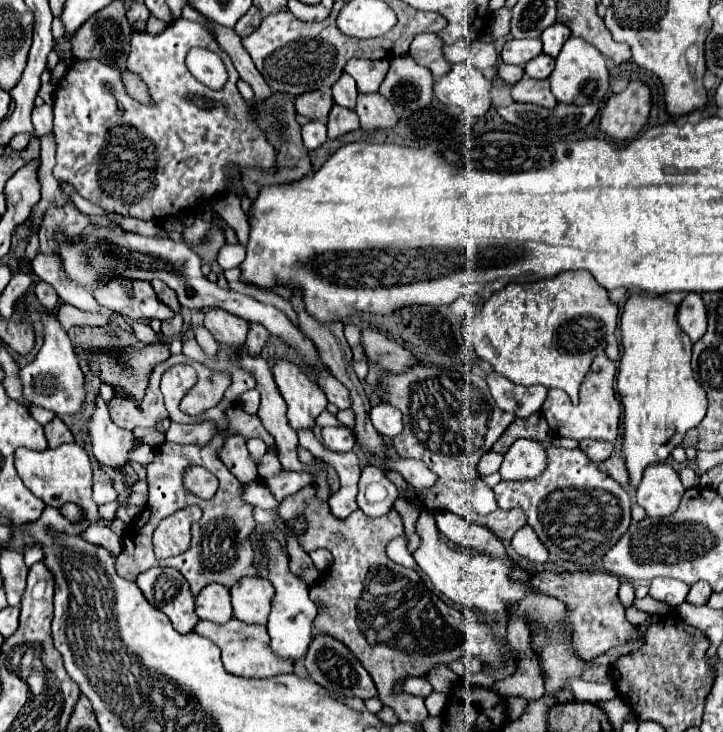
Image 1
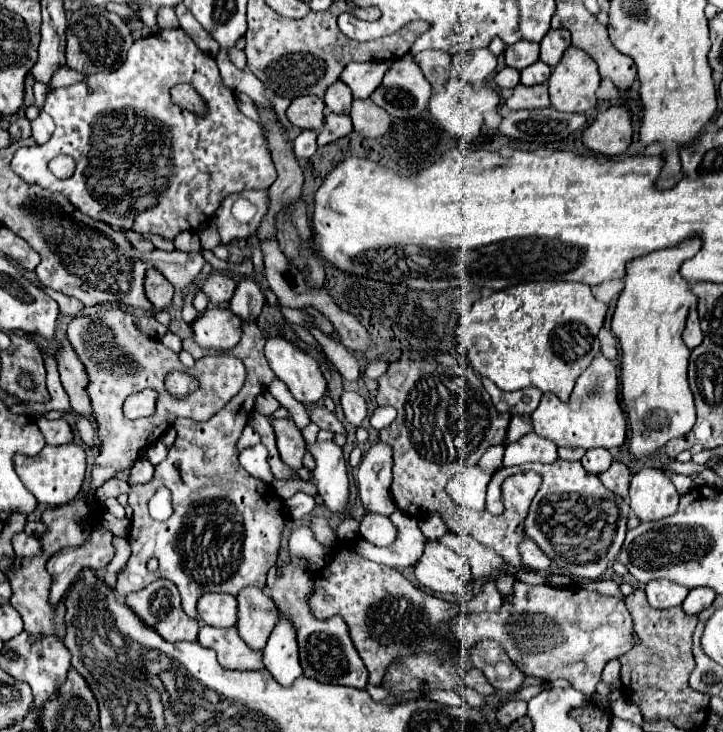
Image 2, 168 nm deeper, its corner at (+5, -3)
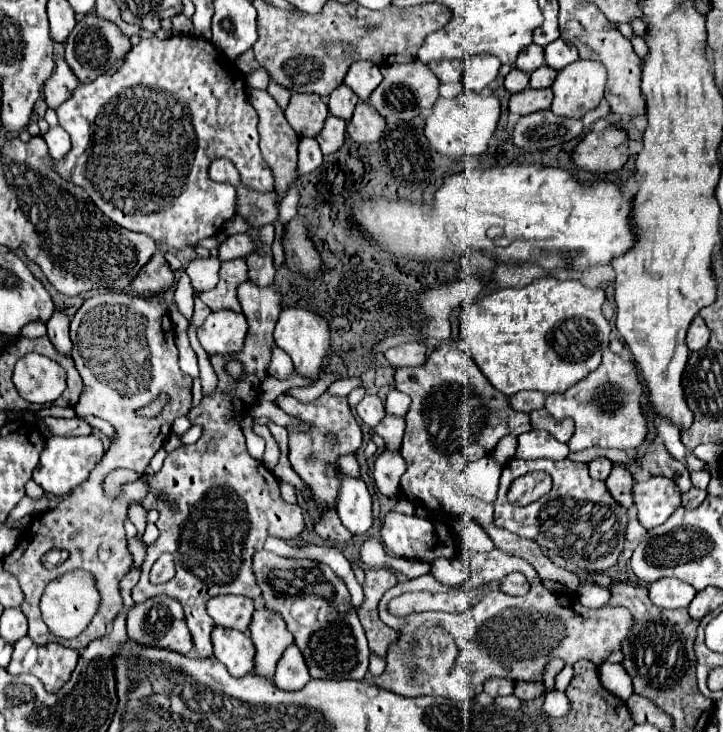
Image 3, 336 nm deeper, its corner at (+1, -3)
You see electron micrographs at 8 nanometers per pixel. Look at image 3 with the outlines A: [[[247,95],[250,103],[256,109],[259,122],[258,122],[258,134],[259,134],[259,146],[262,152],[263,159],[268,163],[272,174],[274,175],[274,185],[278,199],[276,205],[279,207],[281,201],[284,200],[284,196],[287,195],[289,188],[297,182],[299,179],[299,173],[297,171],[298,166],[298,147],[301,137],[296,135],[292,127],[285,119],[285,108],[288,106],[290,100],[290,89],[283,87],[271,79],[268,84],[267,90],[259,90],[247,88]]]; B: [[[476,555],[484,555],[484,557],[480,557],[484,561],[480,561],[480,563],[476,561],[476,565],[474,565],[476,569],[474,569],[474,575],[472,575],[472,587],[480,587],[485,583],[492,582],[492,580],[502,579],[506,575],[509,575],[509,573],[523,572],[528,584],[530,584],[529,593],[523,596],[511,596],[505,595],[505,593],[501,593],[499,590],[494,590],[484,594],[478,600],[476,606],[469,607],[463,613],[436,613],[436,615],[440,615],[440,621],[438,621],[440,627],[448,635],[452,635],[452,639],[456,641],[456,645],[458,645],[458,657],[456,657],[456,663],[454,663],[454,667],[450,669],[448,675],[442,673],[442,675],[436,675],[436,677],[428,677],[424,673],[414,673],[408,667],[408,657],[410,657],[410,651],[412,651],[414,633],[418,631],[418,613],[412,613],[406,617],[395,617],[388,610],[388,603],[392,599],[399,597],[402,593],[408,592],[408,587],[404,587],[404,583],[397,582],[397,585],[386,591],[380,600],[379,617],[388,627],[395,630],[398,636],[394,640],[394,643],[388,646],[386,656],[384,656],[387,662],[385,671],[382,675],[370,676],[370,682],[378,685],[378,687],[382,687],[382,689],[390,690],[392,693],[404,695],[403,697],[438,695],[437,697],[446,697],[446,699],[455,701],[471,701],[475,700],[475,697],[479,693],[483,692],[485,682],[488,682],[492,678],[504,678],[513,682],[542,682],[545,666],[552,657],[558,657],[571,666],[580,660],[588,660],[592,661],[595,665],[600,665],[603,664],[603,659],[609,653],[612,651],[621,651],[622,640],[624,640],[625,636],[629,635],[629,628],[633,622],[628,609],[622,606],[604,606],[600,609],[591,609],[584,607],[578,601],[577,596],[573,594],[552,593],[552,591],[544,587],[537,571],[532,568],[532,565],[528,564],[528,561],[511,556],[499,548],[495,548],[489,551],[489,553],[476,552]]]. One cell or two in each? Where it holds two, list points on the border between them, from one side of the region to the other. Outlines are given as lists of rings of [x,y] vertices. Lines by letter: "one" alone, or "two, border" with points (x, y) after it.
A: two, border (267, 90), (266, 92), (284, 110)
B: one

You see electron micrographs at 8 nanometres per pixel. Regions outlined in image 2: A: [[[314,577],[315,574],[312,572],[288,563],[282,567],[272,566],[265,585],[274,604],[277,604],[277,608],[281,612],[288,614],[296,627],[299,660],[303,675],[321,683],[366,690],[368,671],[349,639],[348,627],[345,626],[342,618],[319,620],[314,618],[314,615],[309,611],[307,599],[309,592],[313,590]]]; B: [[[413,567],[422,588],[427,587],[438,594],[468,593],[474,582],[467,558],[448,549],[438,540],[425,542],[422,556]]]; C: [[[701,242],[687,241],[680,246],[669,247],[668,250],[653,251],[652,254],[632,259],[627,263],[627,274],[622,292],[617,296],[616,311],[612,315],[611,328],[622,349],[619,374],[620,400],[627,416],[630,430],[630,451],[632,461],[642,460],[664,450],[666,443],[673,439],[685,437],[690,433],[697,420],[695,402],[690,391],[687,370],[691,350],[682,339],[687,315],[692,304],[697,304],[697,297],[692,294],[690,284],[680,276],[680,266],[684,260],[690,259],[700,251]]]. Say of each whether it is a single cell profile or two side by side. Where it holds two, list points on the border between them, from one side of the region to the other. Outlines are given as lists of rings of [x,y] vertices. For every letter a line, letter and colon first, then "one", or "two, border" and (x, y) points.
A: one
B: one
C: one

